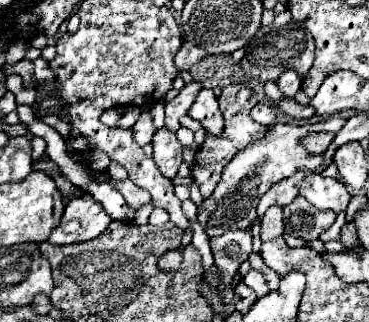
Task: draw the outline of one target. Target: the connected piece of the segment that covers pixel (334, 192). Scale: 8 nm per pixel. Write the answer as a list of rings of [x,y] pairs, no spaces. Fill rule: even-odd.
[[[320,174],[298,184],[298,196],[304,196],[318,210],[344,212],[350,202],[348,188],[336,178],[322,178]]]

